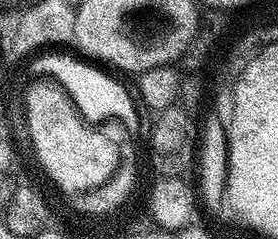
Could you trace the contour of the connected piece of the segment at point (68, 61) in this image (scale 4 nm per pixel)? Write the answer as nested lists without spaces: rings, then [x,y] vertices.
[[[46,51],[35,56],[34,77],[38,79],[53,79],[61,85],[62,90],[74,100],[74,105],[79,113],[91,123],[103,123],[102,121],[119,121],[126,129],[134,129],[138,125],[138,109],[136,97],[115,81],[105,68],[83,59],[81,56],[69,57],[66,51]]]

